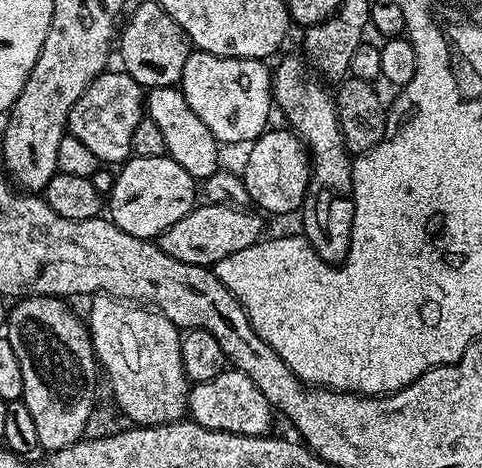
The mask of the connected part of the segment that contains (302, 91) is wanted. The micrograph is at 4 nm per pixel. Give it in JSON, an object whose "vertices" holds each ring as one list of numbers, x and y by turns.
{"vertices":[[302,57,278,59,279,67,274,67,271,75,271,96,274,105,287,117,286,125,303,140,303,145,309,151,311,159,311,179,307,185,307,195,303,197,301,215,303,214,302,237,321,256,321,260,338,264,347,259,351,247,351,233,353,232,353,216,355,215,355,197,351,183,352,155,344,141,343,130,339,126,339,113,335,107,335,94,327,91,324,79]]}

